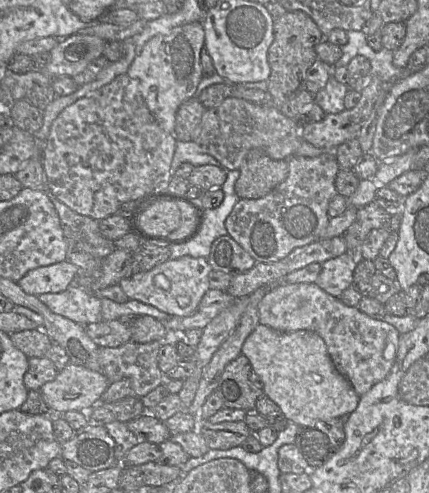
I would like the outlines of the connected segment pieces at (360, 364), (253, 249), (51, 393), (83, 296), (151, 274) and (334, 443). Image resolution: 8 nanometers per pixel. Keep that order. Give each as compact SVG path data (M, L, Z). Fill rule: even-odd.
M316 283L280 284L264 287L269 287L269 291L258 306L259 323L278 332L307 330L317 333L324 340L335 368L350 382L359 396L366 394L389 374L396 360L400 338L400 333L394 326L383 320L369 317L358 307L346 306L339 298L326 293Z
M334 152L313 158L293 155L288 159L287 178L259 199L239 199L225 221L231 236L256 263L274 263L294 249L320 239L330 217L328 205L337 194L335 179L340 170Z
M69 363L59 371L56 378L45 383L39 390L54 415L61 415L67 411L87 412L100 402L102 394L110 383L101 373L87 369L83 366Z
M73 283L63 292L40 294L38 298L53 313L80 325L102 321L101 297L86 292Z
M183 256L168 259L149 271L132 274L118 285L130 300L151 305L169 316L187 317L197 310L201 299L210 289L208 276L211 271L207 259Z
M332 418L299 426L294 444L309 465L309 471L325 464L340 450L345 440L344 419Z

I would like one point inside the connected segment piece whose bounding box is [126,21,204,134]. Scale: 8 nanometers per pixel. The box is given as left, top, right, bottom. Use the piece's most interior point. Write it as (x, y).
(168, 68)

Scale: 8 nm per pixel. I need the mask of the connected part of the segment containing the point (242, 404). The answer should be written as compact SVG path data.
M243 354L226 365L214 392L224 407L246 412L254 411L257 400L264 394L261 380Z

